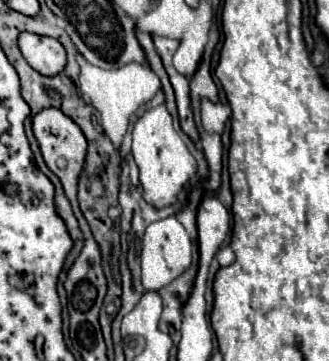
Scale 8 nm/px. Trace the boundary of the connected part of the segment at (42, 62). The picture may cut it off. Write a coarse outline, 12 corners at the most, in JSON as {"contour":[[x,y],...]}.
{"contour":[[22,33],[20,51],[44,77],[66,65],[64,47],[52,37]]}

